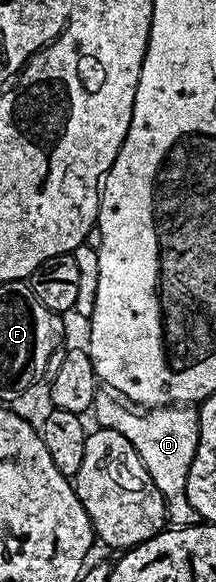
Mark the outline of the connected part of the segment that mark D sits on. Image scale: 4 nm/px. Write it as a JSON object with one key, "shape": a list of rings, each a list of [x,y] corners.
{"shape":[[[99,391],[93,400],[91,417],[102,429],[119,431],[131,447],[143,459],[143,467],[147,467],[147,475],[151,475],[151,483],[159,487],[159,495],[165,500],[165,515],[168,524],[173,527],[198,524],[199,518],[195,507],[187,499],[187,471],[191,471],[191,459],[195,459],[195,451],[199,447],[199,419],[197,409],[187,405],[160,405],[158,409],[146,409],[124,405],[122,409],[109,409],[107,399],[114,394]]]}

